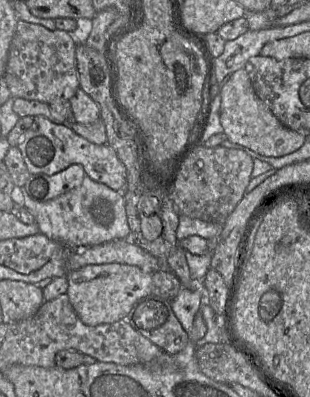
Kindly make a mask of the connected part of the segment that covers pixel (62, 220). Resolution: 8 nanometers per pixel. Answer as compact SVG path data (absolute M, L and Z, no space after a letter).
M86 175L78 187L47 202L36 202L25 191L24 205L35 216L41 234L68 249L89 248L119 239L131 240L124 194L125 185L115 191Z

